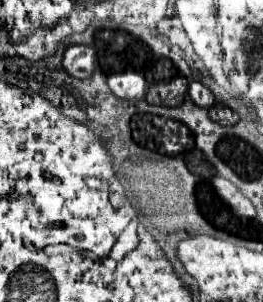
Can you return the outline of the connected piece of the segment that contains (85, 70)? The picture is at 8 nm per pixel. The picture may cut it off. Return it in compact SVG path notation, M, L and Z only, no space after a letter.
M69 46L63 56L63 68L73 78L91 78L95 72L95 52L87 46Z

